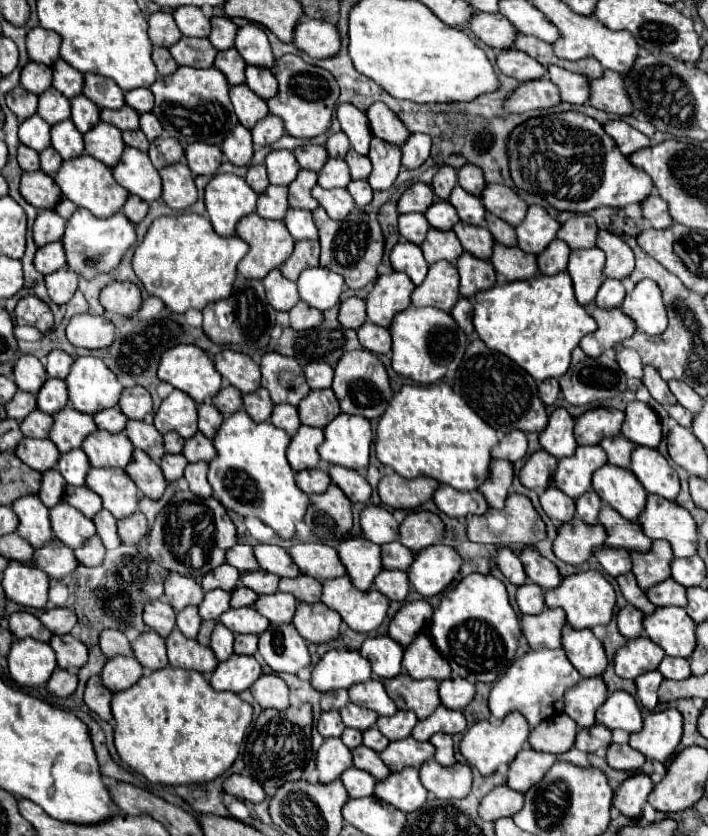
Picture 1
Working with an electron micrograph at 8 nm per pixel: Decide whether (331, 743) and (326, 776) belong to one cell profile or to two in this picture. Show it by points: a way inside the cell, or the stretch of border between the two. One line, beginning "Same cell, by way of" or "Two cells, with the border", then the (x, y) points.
Same cell, by way of (331, 769)

